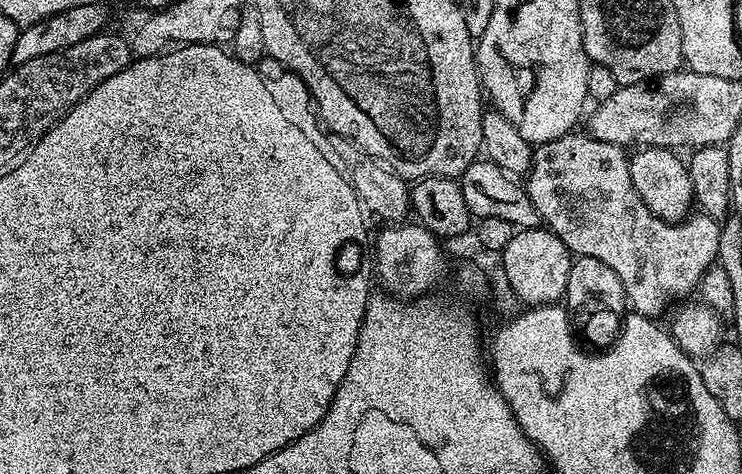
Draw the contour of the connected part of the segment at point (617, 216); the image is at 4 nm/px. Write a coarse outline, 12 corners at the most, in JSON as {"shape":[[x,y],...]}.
{"shape":[[619,144],[539,145],[526,187],[572,252],[660,318],[720,255],[721,221],[646,210]]}

